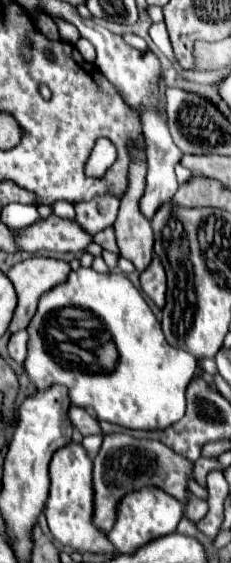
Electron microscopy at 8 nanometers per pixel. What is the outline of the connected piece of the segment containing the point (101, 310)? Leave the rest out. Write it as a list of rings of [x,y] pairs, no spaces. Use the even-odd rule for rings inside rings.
[[[76,269],[70,271],[68,279],[60,283],[58,287],[50,289],[46,295],[40,299],[40,307],[30,321],[28,335],[30,335],[30,345],[28,345],[28,357],[24,363],[24,369],[28,377],[34,381],[36,389],[48,389],[50,385],[58,383],[68,387],[70,401],[72,405],[78,407],[92,407],[96,411],[96,417],[100,421],[110,421],[128,429],[166,429],[184,415],[186,407],[186,387],[196,371],[196,359],[180,351],[176,347],[170,347],[162,335],[160,323],[156,321],[154,313],[146,305],[144,297],[140,291],[130,283],[130,279],[122,273],[96,273],[94,269]],[[64,307],[76,307],[82,311],[88,311],[94,315],[98,321],[98,329],[92,329],[86,333],[86,339],[74,341],[74,357],[62,355],[54,357],[50,353],[46,335],[44,335],[44,321],[64,309]]]

